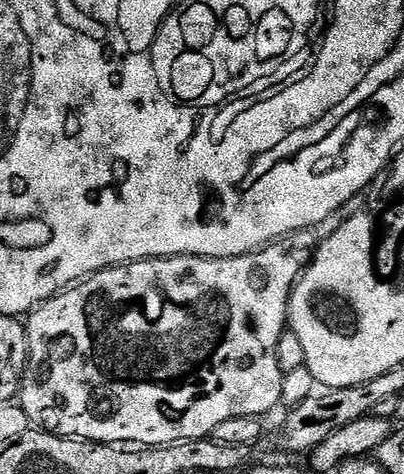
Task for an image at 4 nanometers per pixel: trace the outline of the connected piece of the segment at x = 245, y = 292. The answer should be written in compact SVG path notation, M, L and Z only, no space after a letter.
M360 193L349 200L335 214L323 219L314 229L300 229L259 249L255 253L238 257L152 257L146 261L132 261L126 265L110 265L92 273L84 281L60 292L50 301L38 305L28 314L25 330L29 341L29 362L25 365L25 377L21 381L19 404L36 428L54 433L56 437L76 437L79 441L98 441L100 445L118 447L152 447L169 445L172 441L199 439L216 434L228 421L241 423L244 417L261 417L282 404L286 373L281 369L277 348L280 337L289 323L289 300L293 286L301 279L321 242L335 235L348 219L368 210L369 195Z

